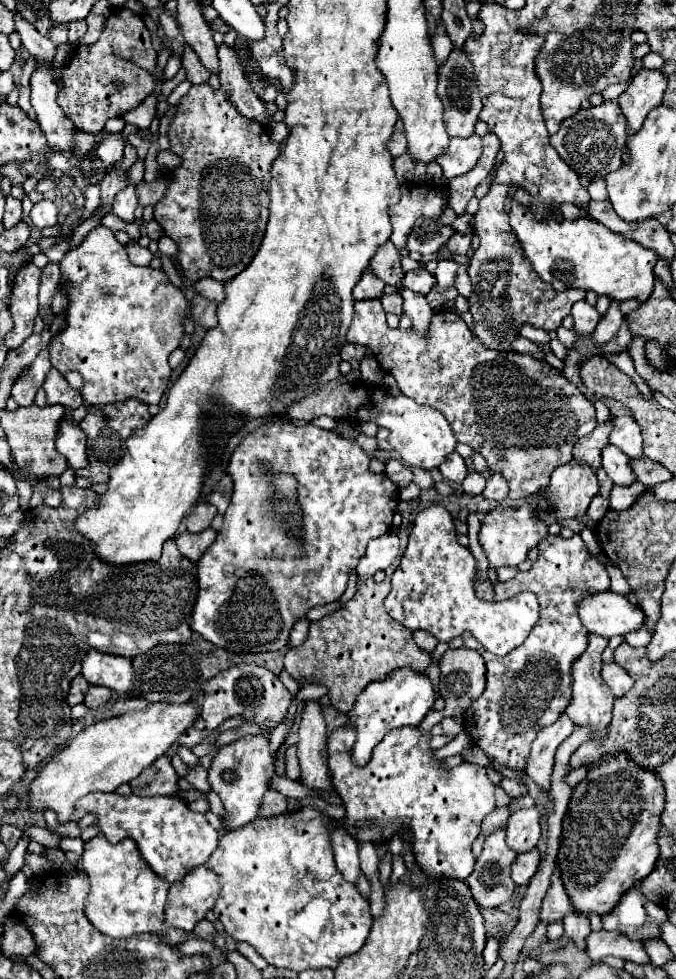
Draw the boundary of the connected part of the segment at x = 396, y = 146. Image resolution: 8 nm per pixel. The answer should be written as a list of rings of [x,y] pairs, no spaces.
[[[400,119],[394,125],[394,135],[392,135],[392,141],[390,141],[388,149],[390,149],[390,153],[394,157],[406,153],[406,135],[404,135],[404,127],[402,127],[402,121]]]

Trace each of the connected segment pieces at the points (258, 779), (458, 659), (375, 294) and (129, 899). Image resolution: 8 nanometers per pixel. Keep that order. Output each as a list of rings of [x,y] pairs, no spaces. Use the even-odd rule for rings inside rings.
[[[246,735],[234,743],[224,745],[218,755],[212,759],[212,765],[208,769],[208,783],[212,791],[216,791],[222,799],[224,805],[224,817],[220,817],[222,825],[226,831],[240,829],[252,821],[258,819],[260,813],[260,803],[264,793],[270,789],[270,779],[274,777],[274,759],[270,755],[270,739],[262,735]],[[224,769],[234,769],[238,773],[236,783],[224,783],[222,781],[222,771]]]
[[[460,647],[448,649],[440,659],[440,697],[444,699],[444,715],[460,717],[486,685],[486,667],[478,651]]]
[[[366,269],[354,287],[354,299],[380,299],[384,295],[384,281]]]
[[[98,833],[84,845],[82,867],[90,881],[90,895],[86,899],[86,917],[90,919],[92,925],[96,925],[98,931],[114,939],[124,939],[136,933],[164,931],[168,933],[174,945],[186,939],[188,935],[186,931],[166,927],[164,905],[170,885],[150,869],[150,865],[140,855],[136,841],[124,839],[120,843],[110,843],[102,833]]]

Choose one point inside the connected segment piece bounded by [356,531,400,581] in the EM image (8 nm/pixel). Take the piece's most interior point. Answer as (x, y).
(381, 553)

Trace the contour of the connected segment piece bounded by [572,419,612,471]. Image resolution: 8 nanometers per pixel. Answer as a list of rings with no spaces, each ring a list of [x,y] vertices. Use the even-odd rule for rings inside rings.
[[[610,419],[602,425],[598,425],[588,437],[582,437],[576,445],[574,445],[574,461],[580,461],[588,467],[592,467],[594,471],[600,467],[600,449],[604,449],[604,445],[608,445],[608,433],[612,429]]]

